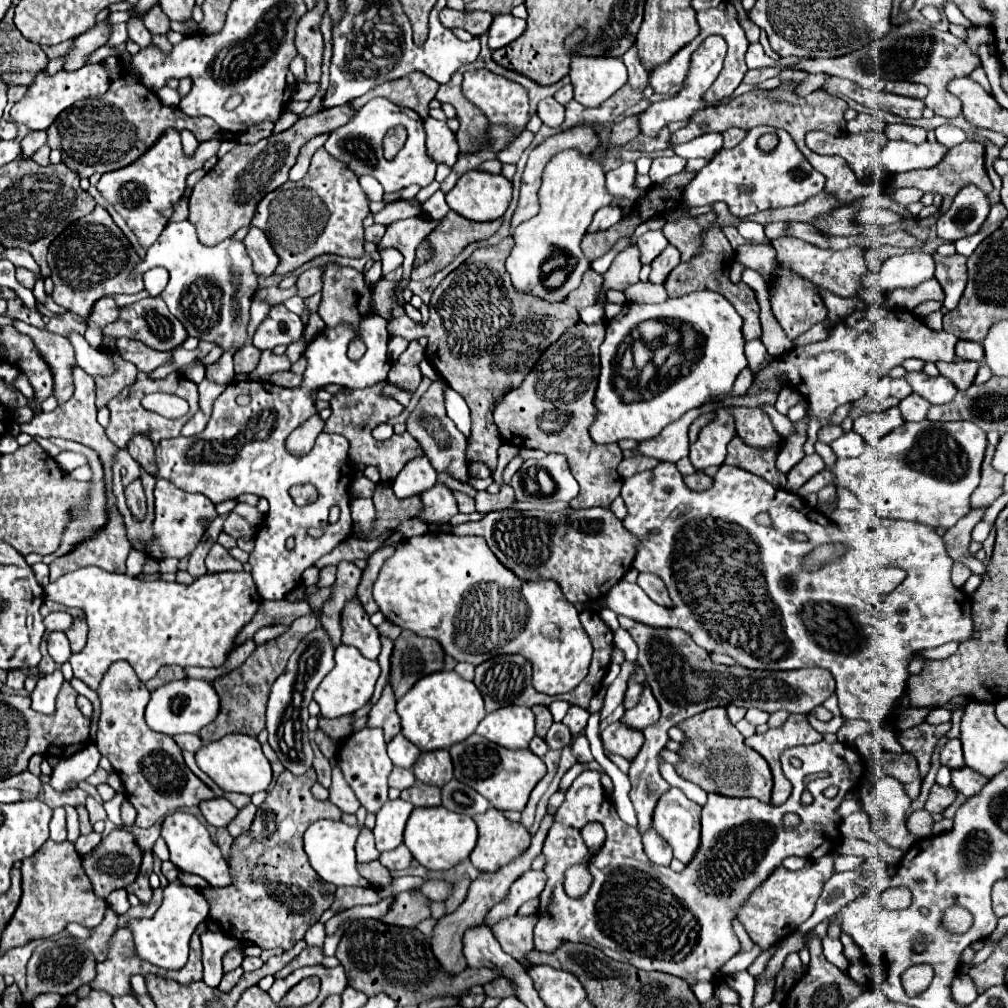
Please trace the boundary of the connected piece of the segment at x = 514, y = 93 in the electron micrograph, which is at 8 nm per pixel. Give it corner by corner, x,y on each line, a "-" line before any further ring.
473,70
473,72
465,72
463,78
463,94
469,102
473,102
477,108
481,108
485,112
485,116
489,118
491,124
509,124
511,130
515,128
523,128
527,124
527,112
529,112
529,98
523,86
497,76
489,70

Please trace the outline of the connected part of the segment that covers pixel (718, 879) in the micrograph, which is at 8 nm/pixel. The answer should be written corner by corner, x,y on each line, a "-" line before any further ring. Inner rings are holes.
821,740
819,744
811,744
811,746
787,748
781,754
783,772
792,784
791,796
781,806
763,804
763,802
757,802
755,798
727,798
719,794
709,794
707,806
703,808
703,816
701,816
701,826
703,826
701,846
695,858
689,862
689,866
681,874
675,874
671,868
655,866
647,860
637,828
627,826
617,816
613,802
605,796
605,790
601,786
601,774
597,770
583,770
567,790
565,802
557,810
555,822
549,828
549,834
545,838
543,854
547,858
545,874
549,876
549,882
541,892
541,904
537,910
539,920
535,924
535,950
553,954
563,942
581,942
587,946
597,946
609,958
617,962
627,962
639,970
667,972
687,980
689,984
695,984
699,980
717,982
719,968
739,952
739,940
731,930
731,922
735,920
735,910
749,898
749,894
775,870
775,866
781,864
783,858
801,856
807,860
817,860
823,854
831,854
839,846
841,818
837,814
837,808
841,806
845,794
859,784
859,768
853,766
853,762
861,762
861,758
857,758
851,746
841,742
829,744
-
791,758
799,758
801,766
795,768
791,764
-
827,786
839,788
839,794
831,800
823,796
823,790
-
803,792
813,794
815,800
811,806
801,804
-
789,812
801,818
799,826
793,830
785,830
783,826
783,816
-
589,822
601,822
607,834
603,848
595,856
585,854
587,848
581,838
581,828
-
583,860
587,860
589,864
589,870
593,874
593,884
583,898
573,900
563,892
563,874
569,868
569,864
583,862

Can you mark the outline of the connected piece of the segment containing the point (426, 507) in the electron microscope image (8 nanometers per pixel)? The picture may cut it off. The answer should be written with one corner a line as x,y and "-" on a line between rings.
441,484
421,494
421,506
423,508
417,514
417,518
423,520
425,524
431,524
431,522
445,524
457,514
457,502
453,492

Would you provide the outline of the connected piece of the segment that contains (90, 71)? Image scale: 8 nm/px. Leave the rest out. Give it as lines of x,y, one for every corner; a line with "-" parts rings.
87,64
73,72
73,76
55,76
55,78
43,78
37,84
33,84
35,92
27,92
27,96
17,102
11,110
11,116
15,122
29,126
31,130
47,130
55,118
69,106
73,106
77,100
83,98
95,98
109,90
111,78
103,64

